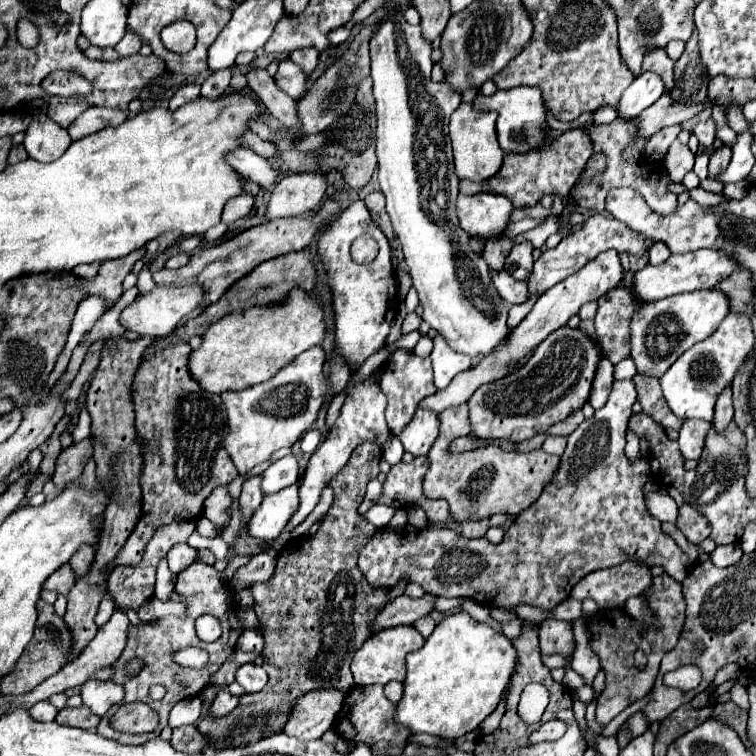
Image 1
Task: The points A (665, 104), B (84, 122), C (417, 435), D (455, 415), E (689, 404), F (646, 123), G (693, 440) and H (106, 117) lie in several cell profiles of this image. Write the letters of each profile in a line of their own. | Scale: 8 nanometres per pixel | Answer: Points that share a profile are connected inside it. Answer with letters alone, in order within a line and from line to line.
A F
B H
C
D
E
G

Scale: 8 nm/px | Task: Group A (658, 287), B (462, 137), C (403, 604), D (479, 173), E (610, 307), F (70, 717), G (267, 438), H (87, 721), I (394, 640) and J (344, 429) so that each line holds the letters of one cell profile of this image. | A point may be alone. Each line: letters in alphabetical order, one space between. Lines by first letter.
A
B D
C
E
F H
G
I
J

